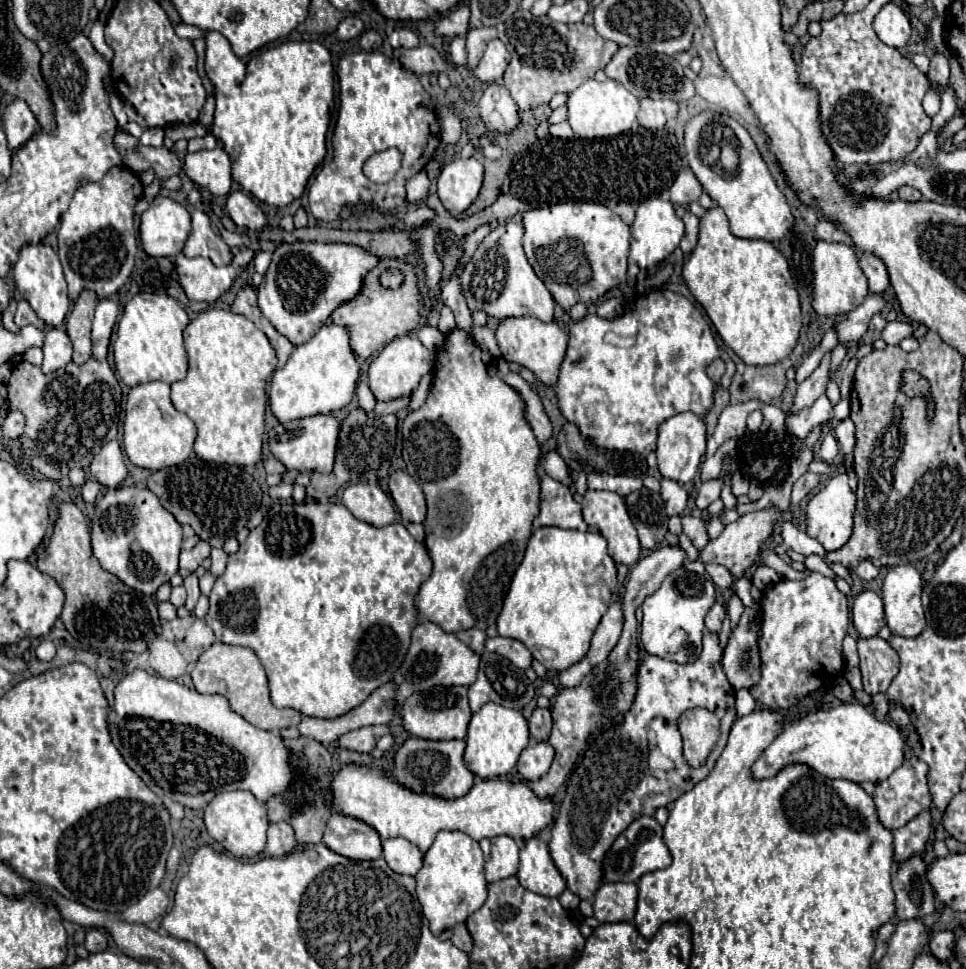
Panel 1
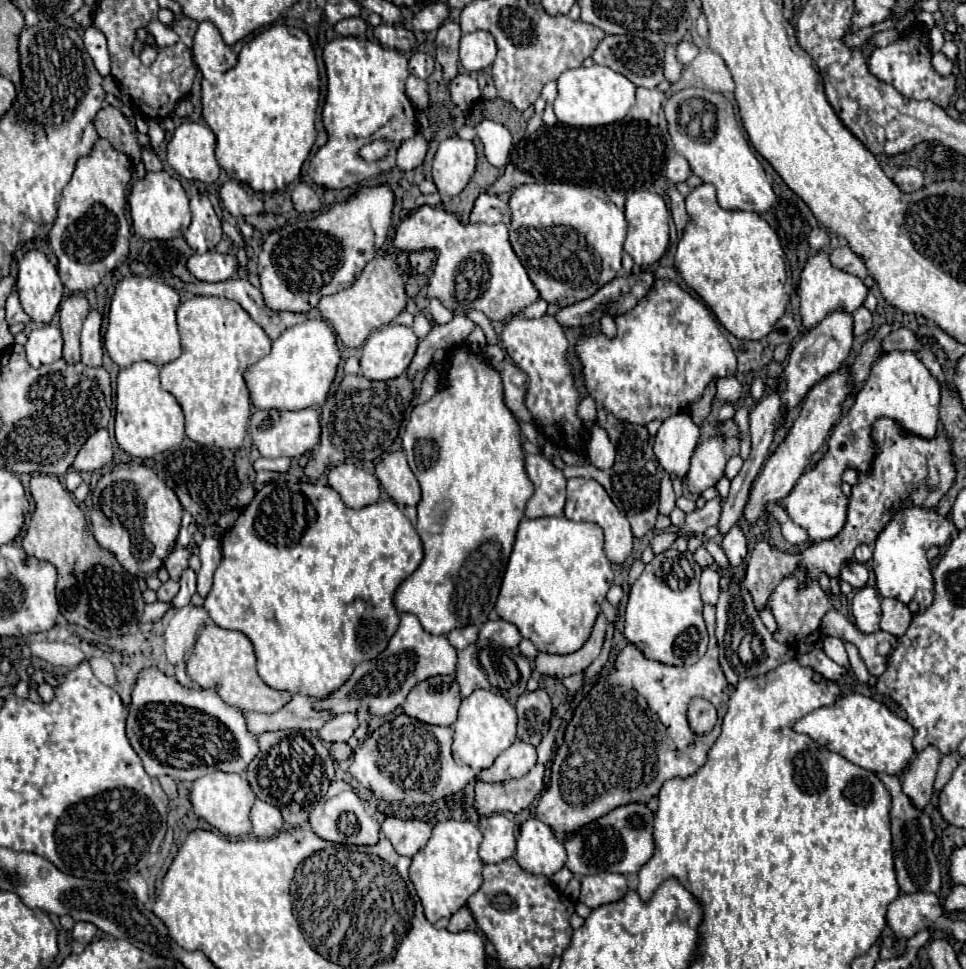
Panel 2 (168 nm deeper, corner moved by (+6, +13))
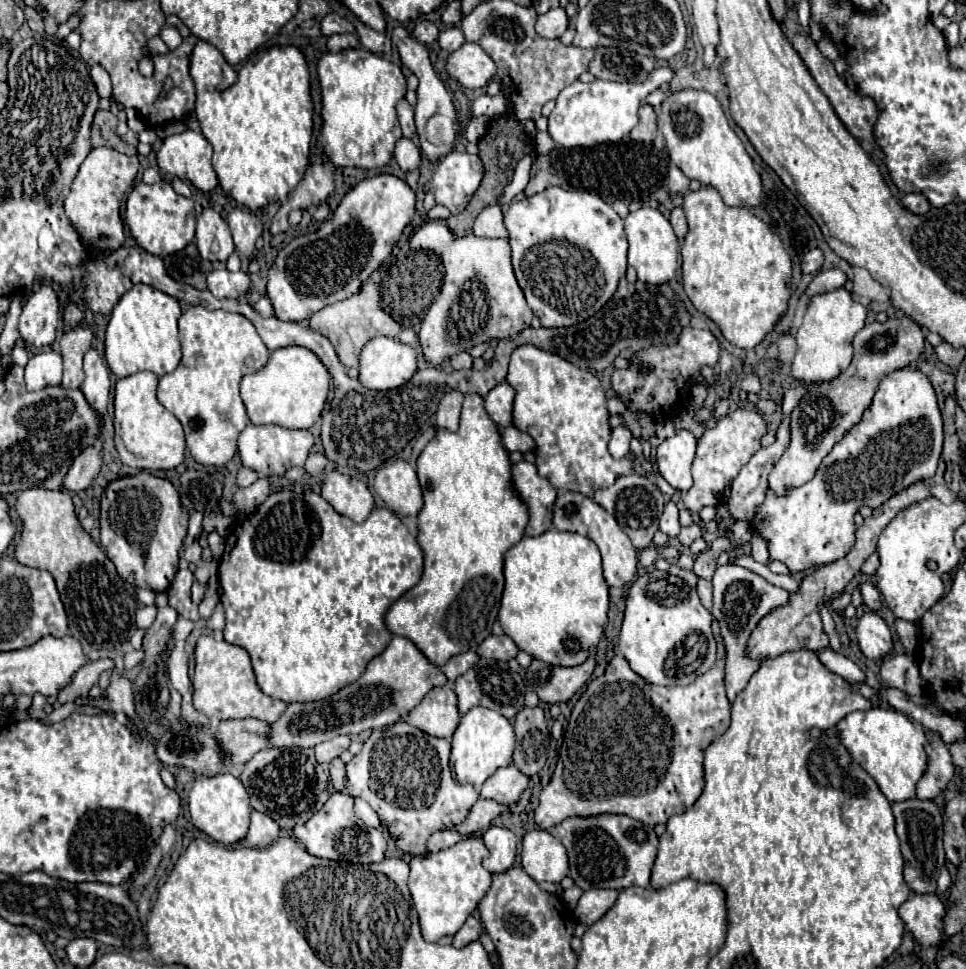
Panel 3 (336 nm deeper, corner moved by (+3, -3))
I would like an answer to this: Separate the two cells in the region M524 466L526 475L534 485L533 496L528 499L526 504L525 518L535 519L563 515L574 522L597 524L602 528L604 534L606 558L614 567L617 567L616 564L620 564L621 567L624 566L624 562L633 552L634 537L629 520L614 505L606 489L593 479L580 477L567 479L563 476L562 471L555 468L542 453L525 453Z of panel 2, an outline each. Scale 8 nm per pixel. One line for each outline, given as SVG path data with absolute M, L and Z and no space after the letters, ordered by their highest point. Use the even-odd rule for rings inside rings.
M525 453L524 466L526 475L528 475L532 485L534 485L533 496L528 499L526 504L525 518L535 519L562 516L567 495L567 478L563 476L562 471L555 468L542 453Z
M575 477L567 479L567 495L563 516L574 522L591 522L600 526L605 539L604 553L606 558L614 567L617 567L616 564L620 564L621 567L624 566L624 562L634 548L634 537L630 522L626 519L624 513L620 513L618 507L614 505L610 495L601 484L588 478Z

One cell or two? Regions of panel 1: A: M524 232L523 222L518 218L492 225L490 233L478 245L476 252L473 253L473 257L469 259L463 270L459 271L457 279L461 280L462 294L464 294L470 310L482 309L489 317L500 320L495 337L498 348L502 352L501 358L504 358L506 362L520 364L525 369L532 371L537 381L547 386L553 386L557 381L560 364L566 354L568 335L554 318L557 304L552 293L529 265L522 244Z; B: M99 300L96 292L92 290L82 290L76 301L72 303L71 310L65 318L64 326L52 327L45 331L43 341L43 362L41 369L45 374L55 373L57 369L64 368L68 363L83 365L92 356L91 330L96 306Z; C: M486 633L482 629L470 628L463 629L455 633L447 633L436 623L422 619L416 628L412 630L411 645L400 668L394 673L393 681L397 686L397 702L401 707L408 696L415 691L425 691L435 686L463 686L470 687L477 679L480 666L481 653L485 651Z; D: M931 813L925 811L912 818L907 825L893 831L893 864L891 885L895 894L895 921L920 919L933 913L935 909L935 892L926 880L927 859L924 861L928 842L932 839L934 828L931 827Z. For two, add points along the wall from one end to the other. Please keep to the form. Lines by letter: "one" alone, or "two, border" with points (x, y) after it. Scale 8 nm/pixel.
A: two, border (500, 320), (510, 316), (529, 315), (544, 321), (555, 321)
B: two, border (64, 326), (64, 330), (71, 340), (73, 361)
C: two, border (455, 635), (469, 648), (480, 654)
D: two, border (923, 854), (909, 857), (894, 869)

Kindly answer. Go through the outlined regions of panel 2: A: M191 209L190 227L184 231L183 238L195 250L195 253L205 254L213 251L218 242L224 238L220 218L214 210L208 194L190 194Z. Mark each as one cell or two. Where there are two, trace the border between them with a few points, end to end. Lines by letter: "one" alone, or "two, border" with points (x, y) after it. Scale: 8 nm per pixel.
A: one

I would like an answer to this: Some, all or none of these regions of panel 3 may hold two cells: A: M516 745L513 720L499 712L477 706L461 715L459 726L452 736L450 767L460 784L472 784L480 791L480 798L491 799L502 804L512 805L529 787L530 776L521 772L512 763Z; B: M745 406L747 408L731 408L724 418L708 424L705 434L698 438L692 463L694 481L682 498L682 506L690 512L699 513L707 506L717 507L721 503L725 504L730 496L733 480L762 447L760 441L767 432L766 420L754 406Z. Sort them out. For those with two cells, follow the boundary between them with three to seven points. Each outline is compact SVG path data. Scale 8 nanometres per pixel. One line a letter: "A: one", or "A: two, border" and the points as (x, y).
A: two, border (511, 763), (499, 767), (479, 789)
B: one

